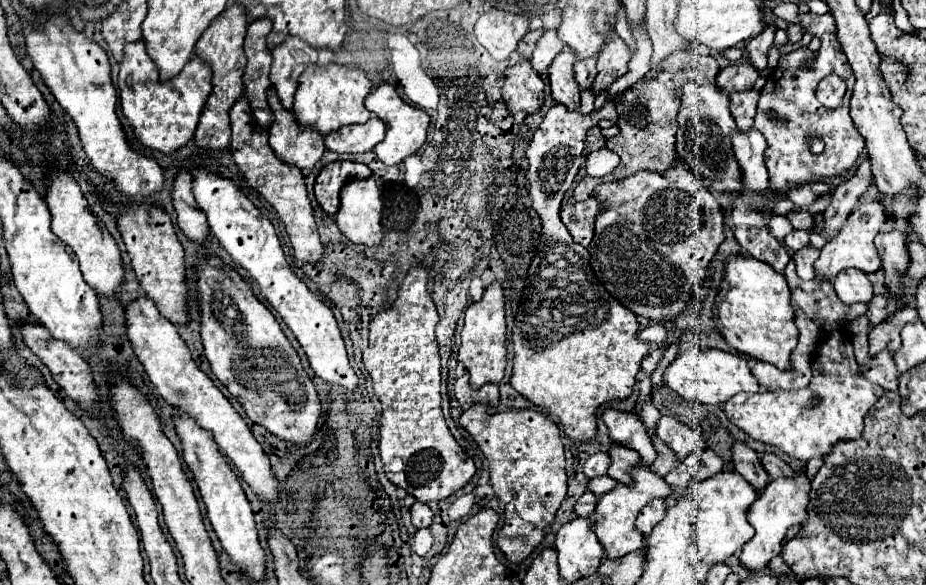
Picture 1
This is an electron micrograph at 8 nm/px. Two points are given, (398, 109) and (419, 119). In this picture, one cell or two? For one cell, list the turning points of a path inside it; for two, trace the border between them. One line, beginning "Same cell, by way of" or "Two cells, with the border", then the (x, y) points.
Same cell, by way of (405, 122)

